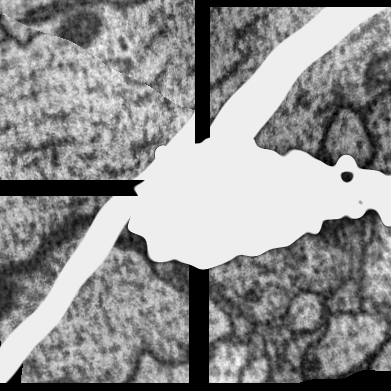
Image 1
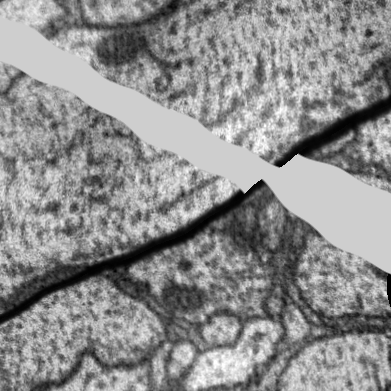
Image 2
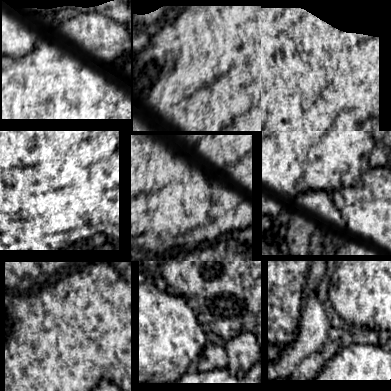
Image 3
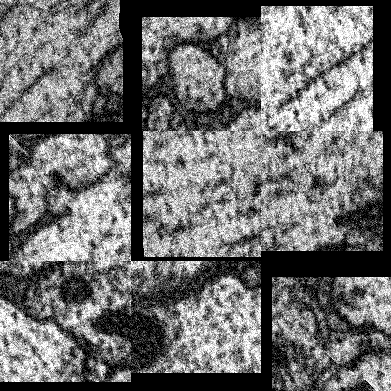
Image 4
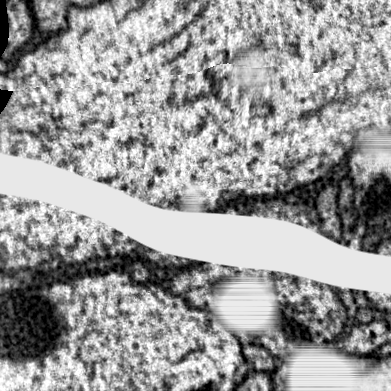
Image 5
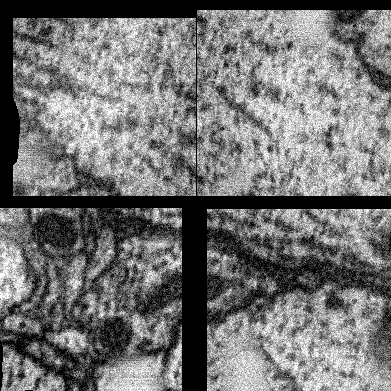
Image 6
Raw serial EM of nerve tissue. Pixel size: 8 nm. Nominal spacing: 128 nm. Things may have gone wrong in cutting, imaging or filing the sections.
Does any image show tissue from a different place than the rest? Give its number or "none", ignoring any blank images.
none

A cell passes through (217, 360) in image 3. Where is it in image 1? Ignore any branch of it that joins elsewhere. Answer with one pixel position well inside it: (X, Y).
(255, 375)

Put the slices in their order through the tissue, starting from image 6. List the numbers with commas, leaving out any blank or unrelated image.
6, 5, 4, 3, 2, 1

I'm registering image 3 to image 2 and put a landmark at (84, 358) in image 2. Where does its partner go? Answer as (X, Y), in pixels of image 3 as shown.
(98, 374)

